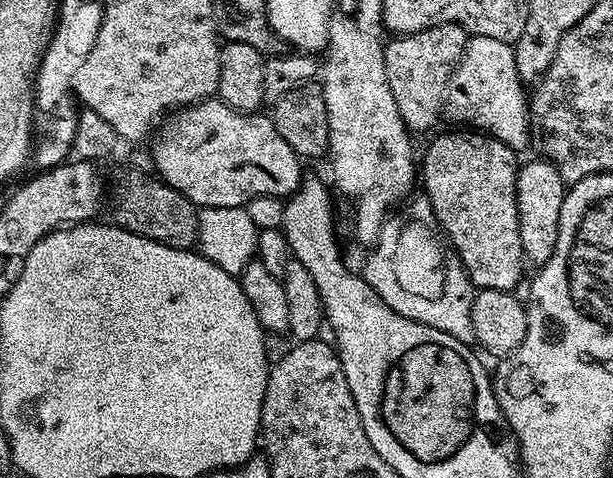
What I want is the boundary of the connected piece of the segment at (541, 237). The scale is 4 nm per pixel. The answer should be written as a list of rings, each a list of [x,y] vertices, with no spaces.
[[[545,158],[530,160],[521,165],[518,170],[518,181],[516,182],[516,202],[518,203],[518,221],[520,222],[520,246],[522,255],[527,261],[530,260],[534,266],[541,266],[552,258],[552,250],[556,250],[556,238],[560,226],[560,206],[566,197],[568,187],[567,181],[562,179],[555,164]]]

